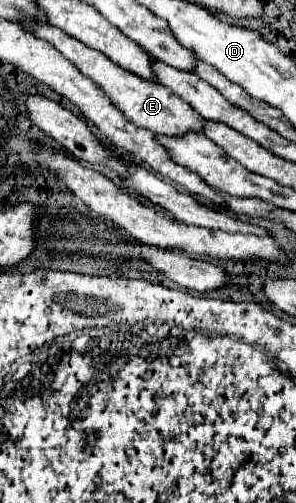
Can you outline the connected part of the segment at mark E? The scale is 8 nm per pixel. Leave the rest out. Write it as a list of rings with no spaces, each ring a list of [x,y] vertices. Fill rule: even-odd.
[[[33,20],[25,22],[27,28],[33,30],[39,38],[51,42],[67,60],[77,64],[77,68],[91,78],[97,86],[105,90],[105,94],[115,102],[115,106],[137,126],[153,130],[163,136],[183,136],[187,132],[203,132],[203,116],[195,112],[187,102],[183,102],[171,88],[165,88],[163,84],[147,84],[147,80],[139,80],[139,76],[131,76],[131,72],[123,72],[123,68],[115,68],[111,60],[105,60],[105,56],[99,56],[99,52],[87,48],[85,44],[79,44],[79,40],[71,40],[65,32],[59,32],[59,28],[49,24],[35,24]]]

